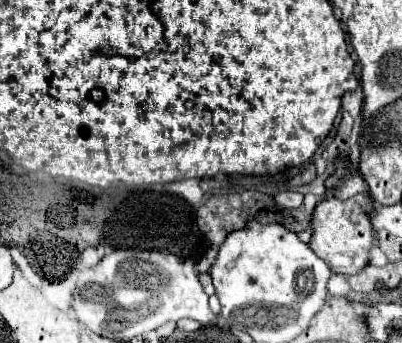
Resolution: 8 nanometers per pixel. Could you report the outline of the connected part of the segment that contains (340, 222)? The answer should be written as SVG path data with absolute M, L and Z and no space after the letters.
M356 195L348 201L338 199L324 199L316 205L310 221L310 249L326 261L332 273L340 275L354 275L362 271L368 263L368 249L372 245L372 225L368 219L370 197Z

